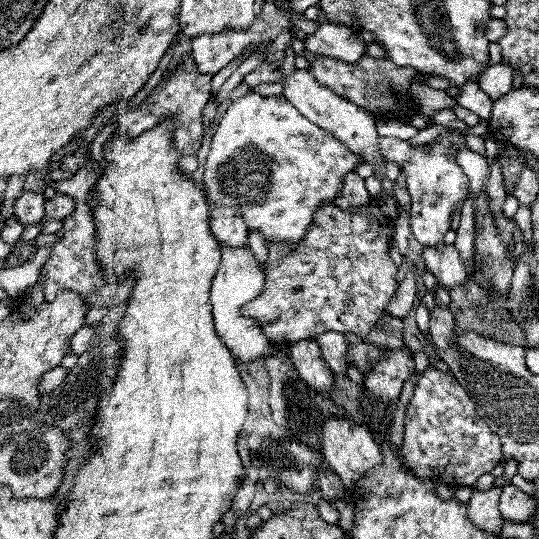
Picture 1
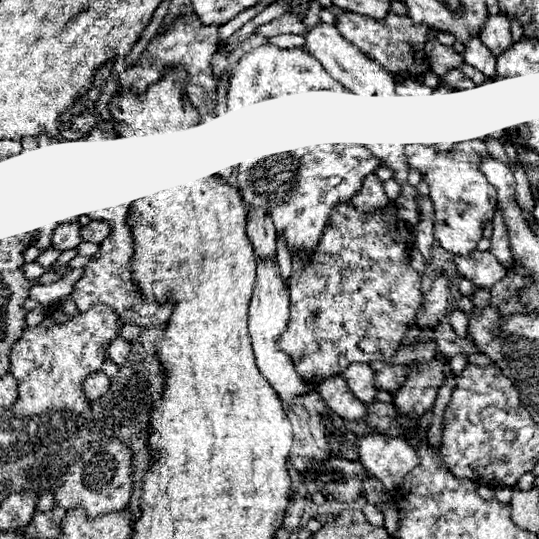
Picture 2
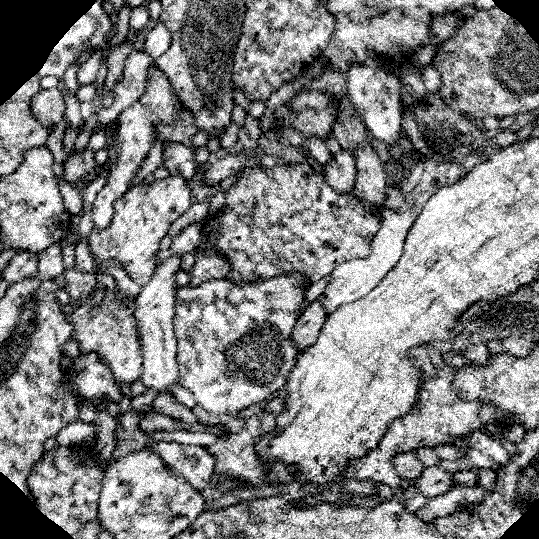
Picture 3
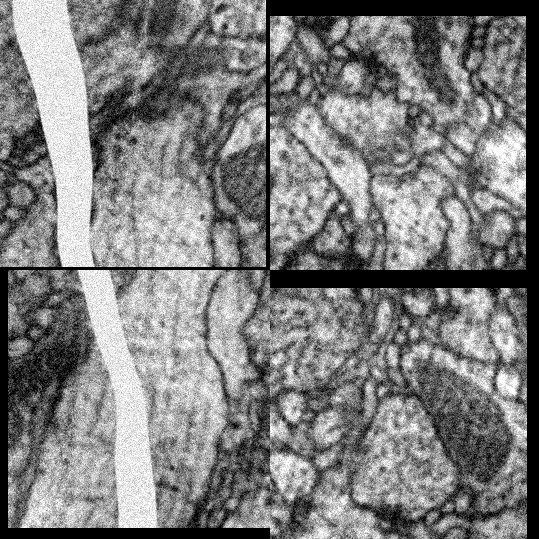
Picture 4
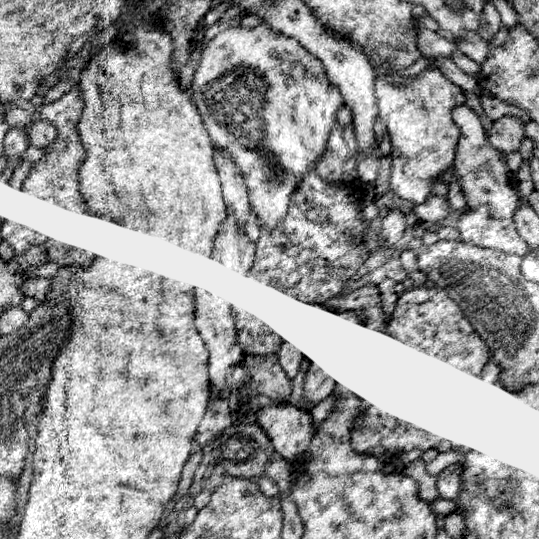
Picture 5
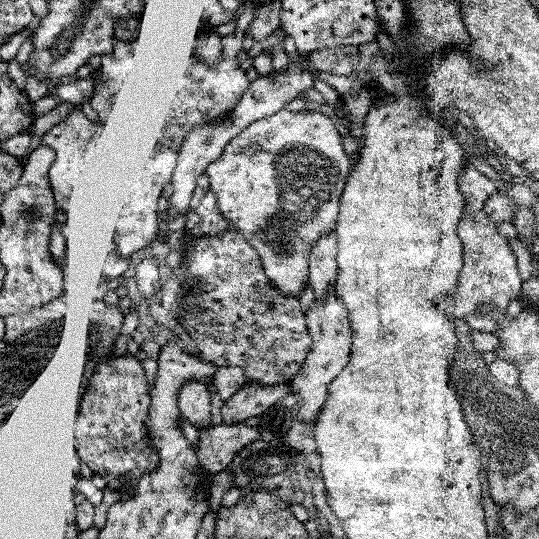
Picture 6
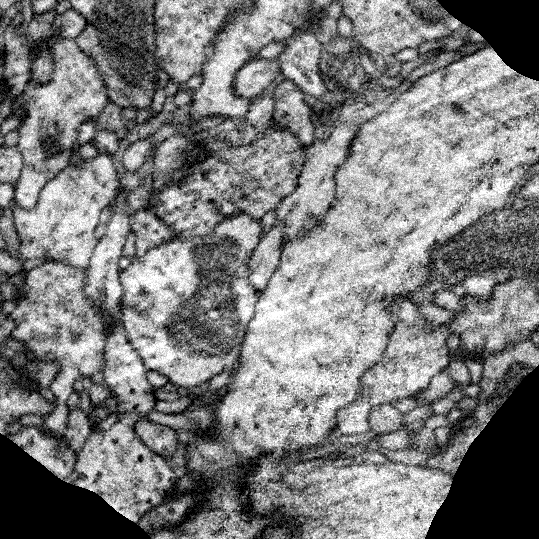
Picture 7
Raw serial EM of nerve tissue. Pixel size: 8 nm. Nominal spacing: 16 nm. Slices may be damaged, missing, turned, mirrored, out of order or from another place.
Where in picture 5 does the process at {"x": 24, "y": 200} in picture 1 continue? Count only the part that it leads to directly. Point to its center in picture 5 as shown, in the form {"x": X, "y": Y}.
{"x": 17, "y": 141}

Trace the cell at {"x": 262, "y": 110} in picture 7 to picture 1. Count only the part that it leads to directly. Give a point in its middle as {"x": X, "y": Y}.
{"x": 333, "y": 347}

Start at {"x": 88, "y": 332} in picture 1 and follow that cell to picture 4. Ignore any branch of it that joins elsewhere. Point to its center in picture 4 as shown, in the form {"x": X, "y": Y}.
{"x": 45, "y": 317}

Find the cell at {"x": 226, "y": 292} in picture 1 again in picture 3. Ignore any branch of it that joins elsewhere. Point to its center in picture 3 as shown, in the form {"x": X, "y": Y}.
{"x": 352, "y": 280}

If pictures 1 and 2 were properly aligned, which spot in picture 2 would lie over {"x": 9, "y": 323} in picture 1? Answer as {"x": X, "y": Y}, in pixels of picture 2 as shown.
{"x": 42, "y": 327}

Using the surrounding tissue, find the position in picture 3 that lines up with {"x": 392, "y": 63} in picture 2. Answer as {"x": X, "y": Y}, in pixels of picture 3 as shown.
{"x": 122, "y": 313}

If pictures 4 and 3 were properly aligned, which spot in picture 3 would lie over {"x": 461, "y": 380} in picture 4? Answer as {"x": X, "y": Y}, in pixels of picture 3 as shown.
{"x": 191, "y": 70}

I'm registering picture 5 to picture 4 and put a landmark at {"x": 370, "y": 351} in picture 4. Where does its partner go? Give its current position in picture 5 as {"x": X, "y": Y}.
{"x": 383, "y": 260}

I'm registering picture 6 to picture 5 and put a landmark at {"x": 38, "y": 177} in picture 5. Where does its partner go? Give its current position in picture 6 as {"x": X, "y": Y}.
{"x": 499, "y": 252}

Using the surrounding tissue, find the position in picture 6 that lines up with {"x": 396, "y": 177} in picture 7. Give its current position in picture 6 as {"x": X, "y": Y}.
{"x": 379, "y": 413}

